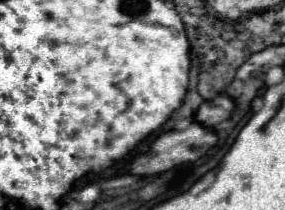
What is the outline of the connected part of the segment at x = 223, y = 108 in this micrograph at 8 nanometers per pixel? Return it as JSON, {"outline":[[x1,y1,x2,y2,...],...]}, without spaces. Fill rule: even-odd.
{"outline":[[216,95,212,99,206,99,198,107,198,111,194,113,194,121,200,123,202,127,212,129,218,123,226,121,232,111,234,111,234,103,230,103,230,99,226,99,226,95]]}

